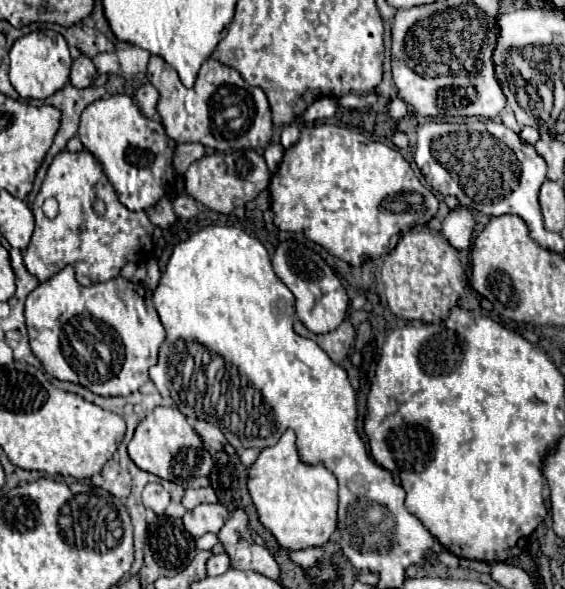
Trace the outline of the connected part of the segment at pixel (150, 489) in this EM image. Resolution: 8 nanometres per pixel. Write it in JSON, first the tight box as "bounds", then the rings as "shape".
{"bounds":[143,484,169,516],"shape":[[[147,484],[143,490],[143,504],[145,508],[153,510],[157,516],[165,514],[169,506],[169,492],[161,484]]]}

